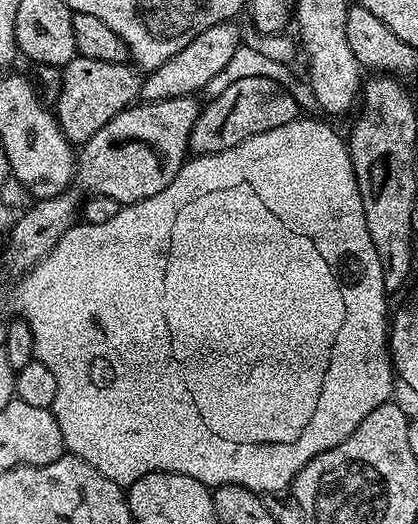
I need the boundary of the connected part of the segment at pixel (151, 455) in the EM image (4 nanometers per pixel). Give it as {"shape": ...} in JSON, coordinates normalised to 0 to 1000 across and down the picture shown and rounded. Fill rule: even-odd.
{"shape":[[[713,223],[684,239],[665,239],[665,246],[646,246],[636,254],[617,254],[608,261],[598,261],[589,269],[579,269],[538,288],[524,288],[510,296],[474,296],[452,302],[416,338],[416,345],[407,345],[407,353],[397,353],[397,361],[388,361],[388,368],[368,368],[368,376],[349,376],[328,387],[289,393],[287,403],[242,427],[187,422],[158,445],[148,445],[139,468],[129,468],[129,475],[120,475],[120,483],[110,492],[98,494],[69,517],[60,517],[41,540],[48,540],[38,548],[38,586],[48,592],[41,595],[45,607],[72,620],[72,635],[81,635],[84,691],[110,697],[110,704],[120,704],[120,712],[129,712],[129,729],[139,733],[139,750],[129,750],[129,765],[120,782],[139,803],[139,819],[148,819],[148,842],[160,866],[182,868],[196,880],[206,880],[206,887],[225,887],[225,895],[234,895],[234,903],[244,903],[244,910],[273,918],[299,933],[321,918],[330,918],[330,910],[340,910],[349,903],[404,899],[407,903],[426,903],[445,910],[464,910],[464,918],[476,922],[493,918],[550,918],[560,926],[586,929],[615,941],[687,939],[696,931],[708,905],[742,878],[768,868],[773,861],[799,857],[799,849],[828,842],[828,834],[837,834],[837,826],[847,826],[847,819],[856,819],[856,811],[866,811],[866,803],[876,803],[876,796],[885,788],[895,788],[895,781],[904,781],[909,773],[931,767],[940,760],[938,723],[943,731],[943,702],[938,697],[938,674],[928,666],[928,643],[933,637],[931,565],[919,552],[914,498],[904,498],[904,483],[895,475],[895,460],[885,460],[885,437],[876,437],[876,406],[866,406],[866,376],[856,368],[856,345],[847,338],[847,315],[837,307],[837,292],[833,290],[825,260],[794,250],[794,242],[785,235],[754,235],[746,227]],[[612,784],[679,784],[679,830],[665,826],[665,819],[660,819],[660,826],[632,823],[632,819],[627,823],[612,819],[612,823],[598,826],[598,819],[603,819],[598,807],[603,803],[612,803],[612,807],[622,803],[622,800],[598,800],[598,796],[632,796],[627,788],[612,788]],[[498,807],[507,811],[512,823],[522,823],[536,834],[656,834],[651,845],[670,845],[675,849],[675,853],[656,849],[656,857],[670,861],[670,865],[660,865],[660,887],[646,891],[646,895],[572,895],[569,901],[560,901],[555,906],[498,906]]]}

